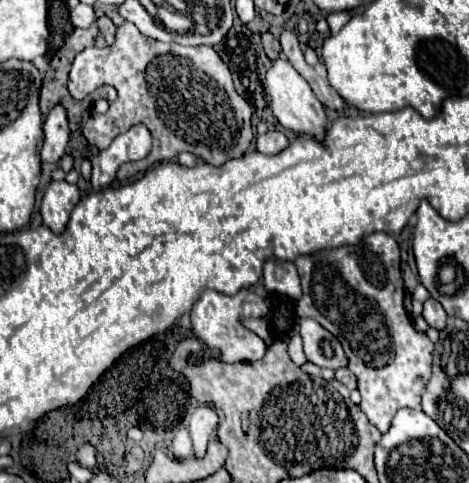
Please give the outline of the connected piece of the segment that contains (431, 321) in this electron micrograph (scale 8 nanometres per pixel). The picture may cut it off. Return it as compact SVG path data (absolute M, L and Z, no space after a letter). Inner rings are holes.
M432 298L424 302L424 312L422 312L422 316L424 316L424 320L428 322L428 326L434 328L434 330L444 330L446 324L448 324L448 314L446 314L444 308L440 306L440 302L432 302Z

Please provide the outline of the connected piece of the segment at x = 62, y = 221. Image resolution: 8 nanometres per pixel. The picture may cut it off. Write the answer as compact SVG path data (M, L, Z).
M66 180L50 182L50 186L44 192L42 206L40 206L44 224L56 234L64 232L68 218L74 206L78 204L78 200L80 200L80 190L76 184L68 184Z

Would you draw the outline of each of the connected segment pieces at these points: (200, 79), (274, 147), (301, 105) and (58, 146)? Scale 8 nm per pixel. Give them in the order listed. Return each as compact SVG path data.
M124 22L122 26L116 28L116 40L112 46L108 48L86 48L84 52L80 52L74 58L74 66L70 72L70 82L68 82L68 90L72 96L88 96L90 92L94 92L98 86L110 84L118 90L118 98L112 102L110 110L106 114L98 114L98 116L90 116L88 122L82 126L82 134L86 136L86 140L94 146L108 148L112 138L116 138L116 134L122 134L124 130L128 130L134 124L144 124L148 126L148 130L154 136L154 144L152 144L152 152L148 154L148 162L138 162L132 164L132 176L138 172L144 172L148 168L148 164L158 164L158 162L168 162L174 160L180 152L192 152L196 156L200 156L204 162L214 164L214 166L222 166L228 158L240 158L240 154L244 154L244 150L250 146L252 142L252 108L250 104L236 94L234 84L232 84L232 76L228 66L220 60L220 56L216 54L216 50L212 46L182 46L176 42L164 44L158 40L150 40L144 38L136 26L132 26L130 22Z
M268 130L256 138L256 148L262 154L278 154L284 150L284 146L288 146L288 138L278 130Z
M276 58L272 60L272 66L266 72L266 82L264 90L270 98L270 106L274 110L274 116L280 120L280 124L288 130L296 130L298 134L312 134L314 138L320 138L324 134L326 126L326 114L324 106L312 92L310 84L294 70L294 66L286 58Z
M54 106L44 122L44 146L40 150L40 160L58 164L60 156L66 152L68 142L70 142L70 130L66 110L62 106Z

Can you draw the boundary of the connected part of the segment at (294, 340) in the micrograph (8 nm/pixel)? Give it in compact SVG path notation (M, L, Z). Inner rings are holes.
M294 334L294 336L290 338L290 342L288 342L288 352L290 352L290 358L292 358L298 366L306 364L306 356L304 356L302 342L300 342L300 336L298 336L298 334Z

